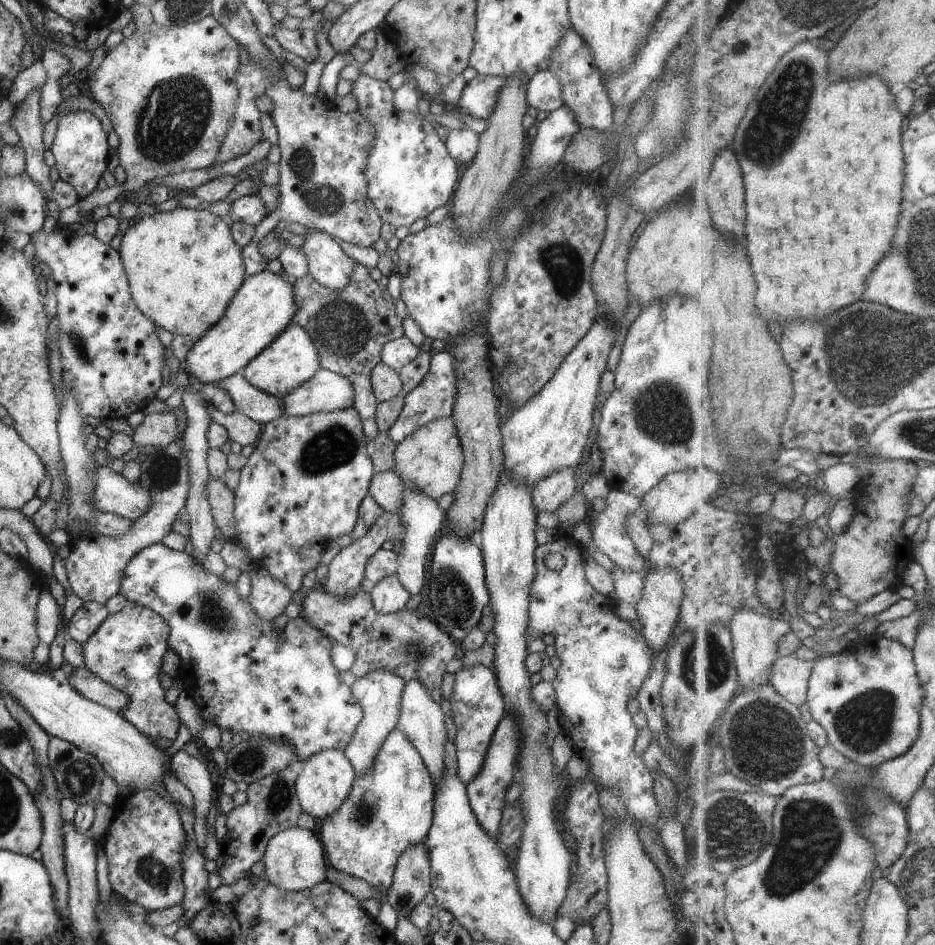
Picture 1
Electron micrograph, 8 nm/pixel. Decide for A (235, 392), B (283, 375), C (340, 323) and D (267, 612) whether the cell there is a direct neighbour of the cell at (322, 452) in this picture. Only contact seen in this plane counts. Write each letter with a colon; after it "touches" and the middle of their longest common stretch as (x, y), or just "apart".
A: touches (271, 419)
B: apart
C: touches (360, 424)
D: touches (274, 579)

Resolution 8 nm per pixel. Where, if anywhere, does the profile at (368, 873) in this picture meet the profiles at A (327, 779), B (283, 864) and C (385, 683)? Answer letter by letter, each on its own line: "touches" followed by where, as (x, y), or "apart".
A: touches (340, 802)
B: touches (322, 847)
C: touches (375, 751)

